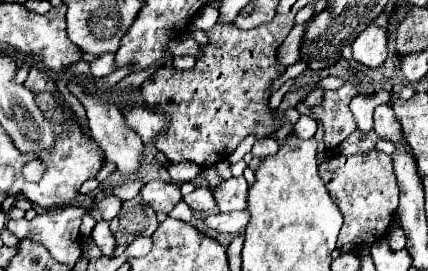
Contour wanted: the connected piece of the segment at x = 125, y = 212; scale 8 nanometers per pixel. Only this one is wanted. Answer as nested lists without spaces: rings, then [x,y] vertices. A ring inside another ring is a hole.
[[[140,197],[122,203],[120,213],[110,221],[118,245],[130,245],[138,237],[150,237],[156,229],[156,213],[142,203]]]

